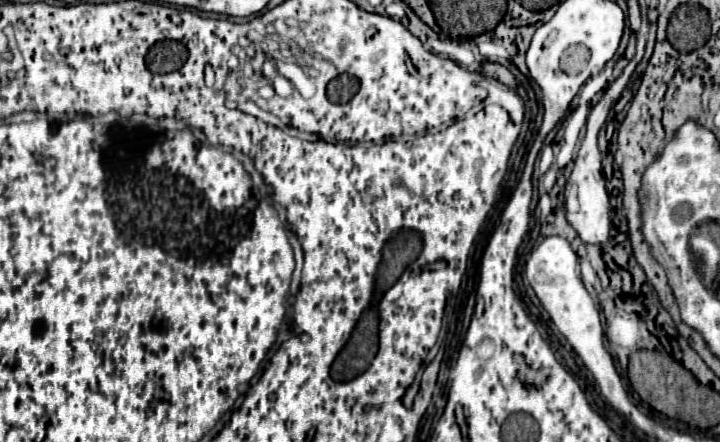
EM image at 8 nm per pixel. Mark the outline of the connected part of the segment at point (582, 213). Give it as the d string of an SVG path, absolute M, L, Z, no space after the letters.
M630 63L627 65L620 77L606 89L604 97L594 105L594 109L590 111L588 115L588 121L586 121L586 133L584 133L584 141L580 145L580 151L578 151L578 157L574 161L574 169L572 169L572 175L566 183L566 191L564 191L564 209L566 209L566 219L568 223L576 229L578 237L584 241L584 243L606 243L608 237L610 237L610 227L612 227L612 221L610 221L610 203L608 203L608 193L606 193L606 183L604 183L604 177L602 177L602 155L598 151L598 131L602 129L602 125L606 123L606 117L608 117L608 111L612 109L612 105L618 101L620 93L624 91L626 83L630 81L637 63Z

